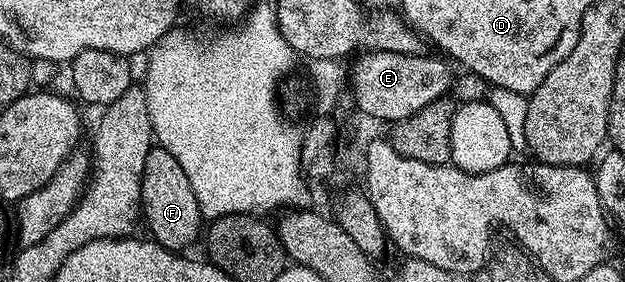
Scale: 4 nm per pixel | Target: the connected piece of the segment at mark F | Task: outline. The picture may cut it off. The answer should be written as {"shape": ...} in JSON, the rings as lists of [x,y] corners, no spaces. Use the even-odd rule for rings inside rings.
{"shape":[[[154,146],[148,152],[146,166],[142,174],[142,194],[140,195],[142,216],[148,219],[151,239],[172,252],[183,253],[196,239],[202,236],[202,217],[194,188],[186,178],[186,173],[177,158],[161,146]]]}

